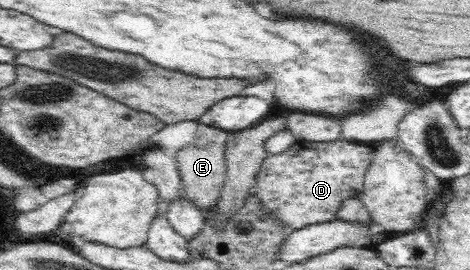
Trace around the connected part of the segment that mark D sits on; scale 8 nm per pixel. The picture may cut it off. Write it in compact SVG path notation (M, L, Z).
M332 141L332 142L298 142L280 154L268 154L254 174L251 194L260 200L268 215L276 221L289 226L294 231L306 228L311 224L328 222L338 219L339 211L344 202L352 198L359 198L364 184L365 174L372 164L375 151L360 142Z

